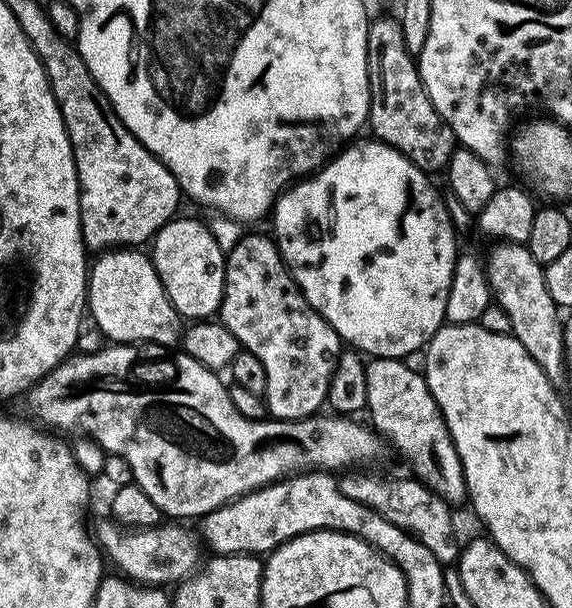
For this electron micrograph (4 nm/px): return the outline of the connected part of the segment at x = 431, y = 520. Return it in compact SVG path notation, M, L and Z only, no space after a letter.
M361 471L344 472L337 482L339 491L349 499L371 507L377 514L383 515L388 522L420 540L442 566L456 564L460 560L461 545L455 539L453 517L450 504L424 482L410 479L373 479Z

